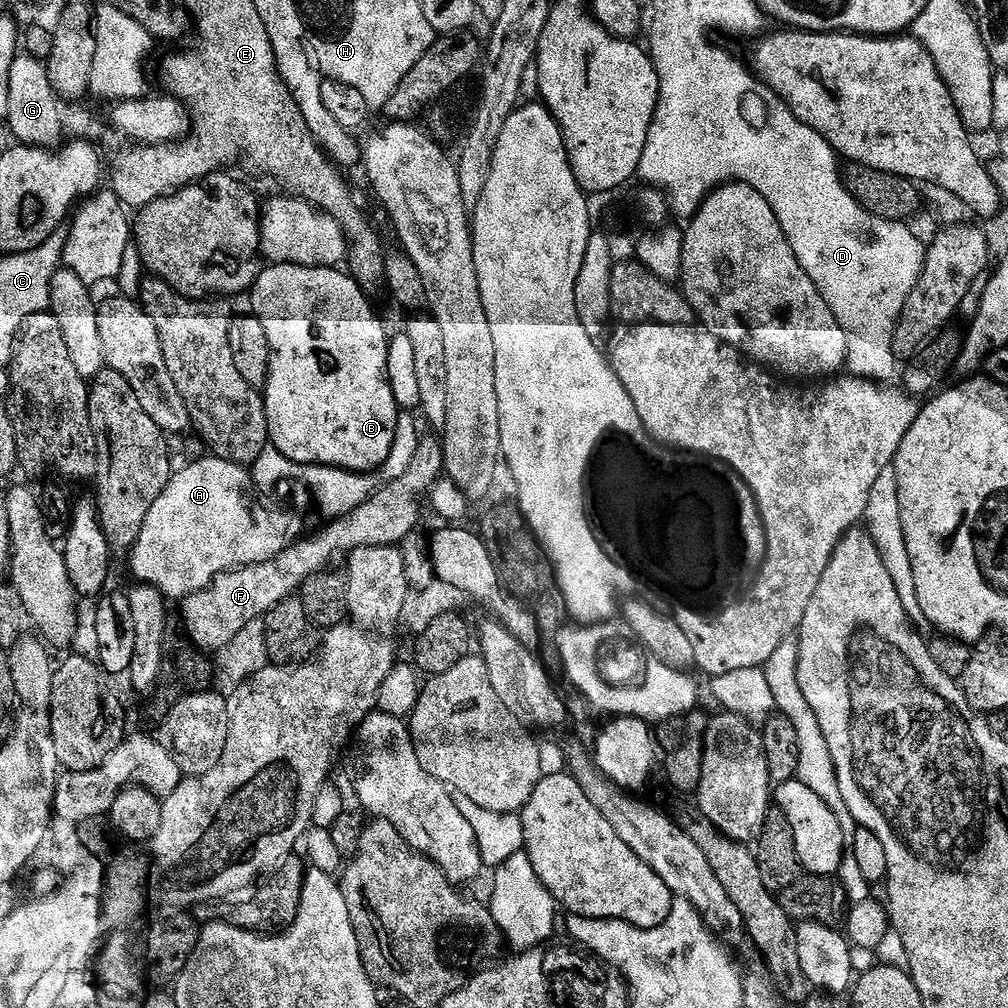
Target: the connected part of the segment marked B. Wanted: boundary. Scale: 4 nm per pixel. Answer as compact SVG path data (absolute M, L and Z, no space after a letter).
M272 264L261 271L260 277L250 289L252 296L251 315L257 316L266 329L266 342L270 342L270 362L268 363L268 383L262 389L264 409L268 419L268 439L271 447L277 448L286 458L296 464L319 464L326 468L338 468L346 472L368 474L383 469L396 441L396 427L402 415L394 402L394 390L388 381L388 342L390 332L384 329L382 321L376 317L372 304L363 287L352 279L347 271L339 267L307 268L297 264Z

